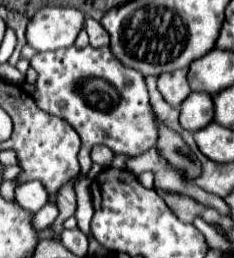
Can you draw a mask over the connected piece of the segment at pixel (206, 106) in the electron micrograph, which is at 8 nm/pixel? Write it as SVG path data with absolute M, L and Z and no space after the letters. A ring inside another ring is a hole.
M191 93L181 103L181 125L183 129L203 129L213 121L213 97L209 93Z

